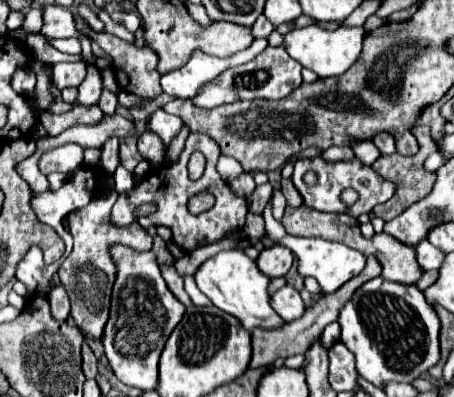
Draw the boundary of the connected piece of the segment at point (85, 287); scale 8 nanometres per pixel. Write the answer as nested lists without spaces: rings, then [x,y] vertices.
[[[95,194],[85,208],[69,214],[69,232],[75,244],[73,244],[73,252],[59,268],[59,280],[69,294],[71,316],[77,328],[83,332],[85,342],[101,340],[103,328],[109,318],[109,312],[101,312],[101,310],[109,308],[115,266],[111,260],[107,260],[105,252],[101,254],[101,246],[129,244],[131,248],[137,248],[137,250],[151,250],[151,244],[153,244],[147,230],[143,230],[139,224],[131,224],[129,228],[113,228],[111,224],[105,224],[105,216],[107,216],[105,212],[109,212],[115,200],[117,200],[117,194]]]

